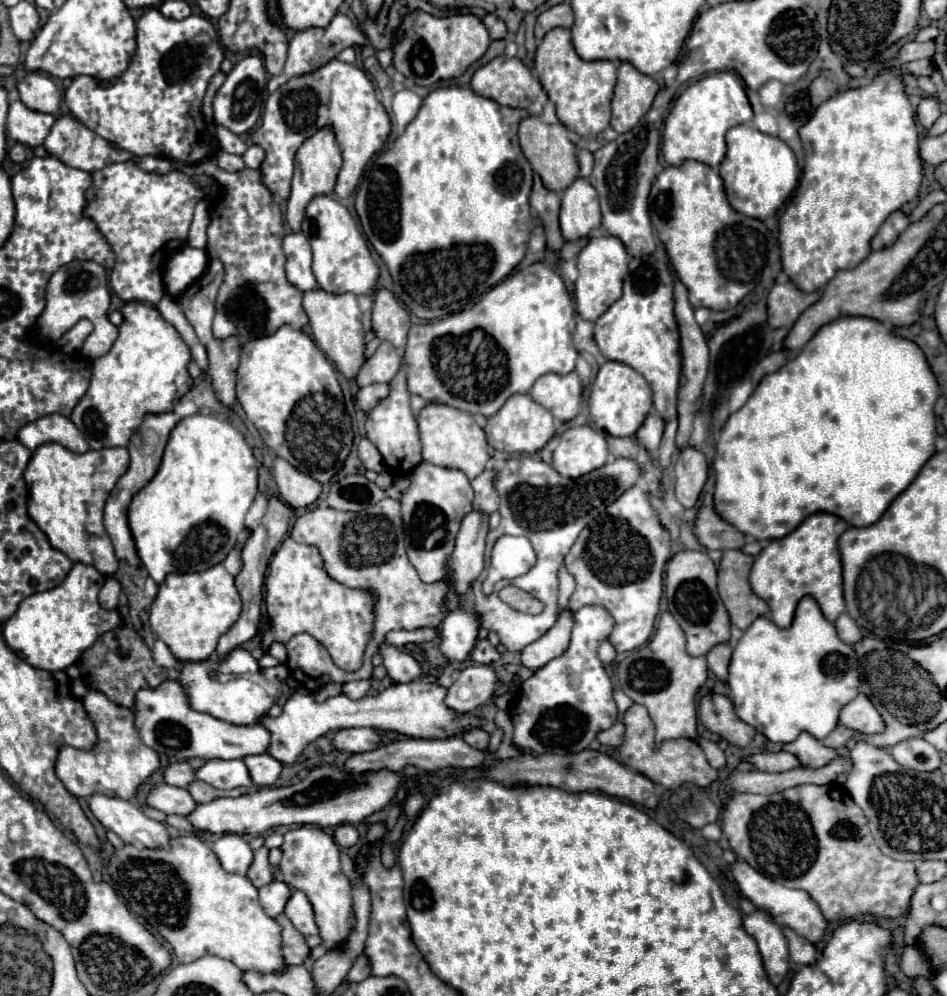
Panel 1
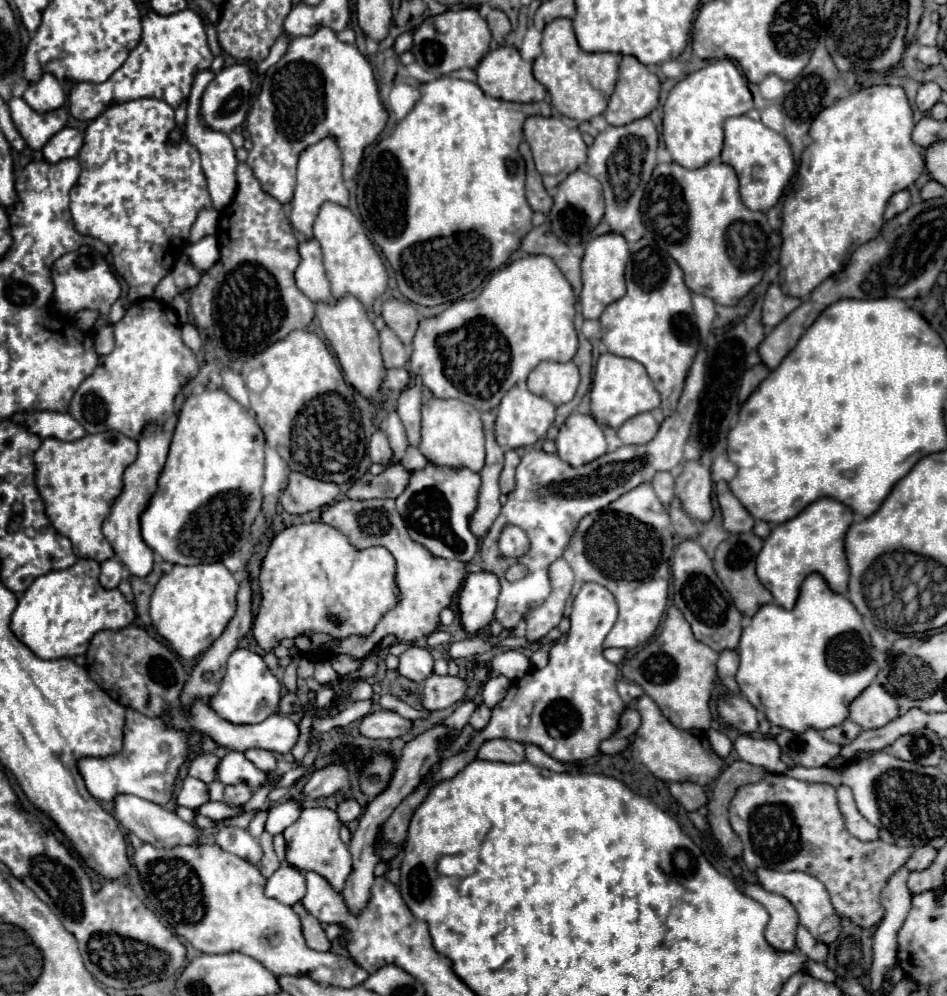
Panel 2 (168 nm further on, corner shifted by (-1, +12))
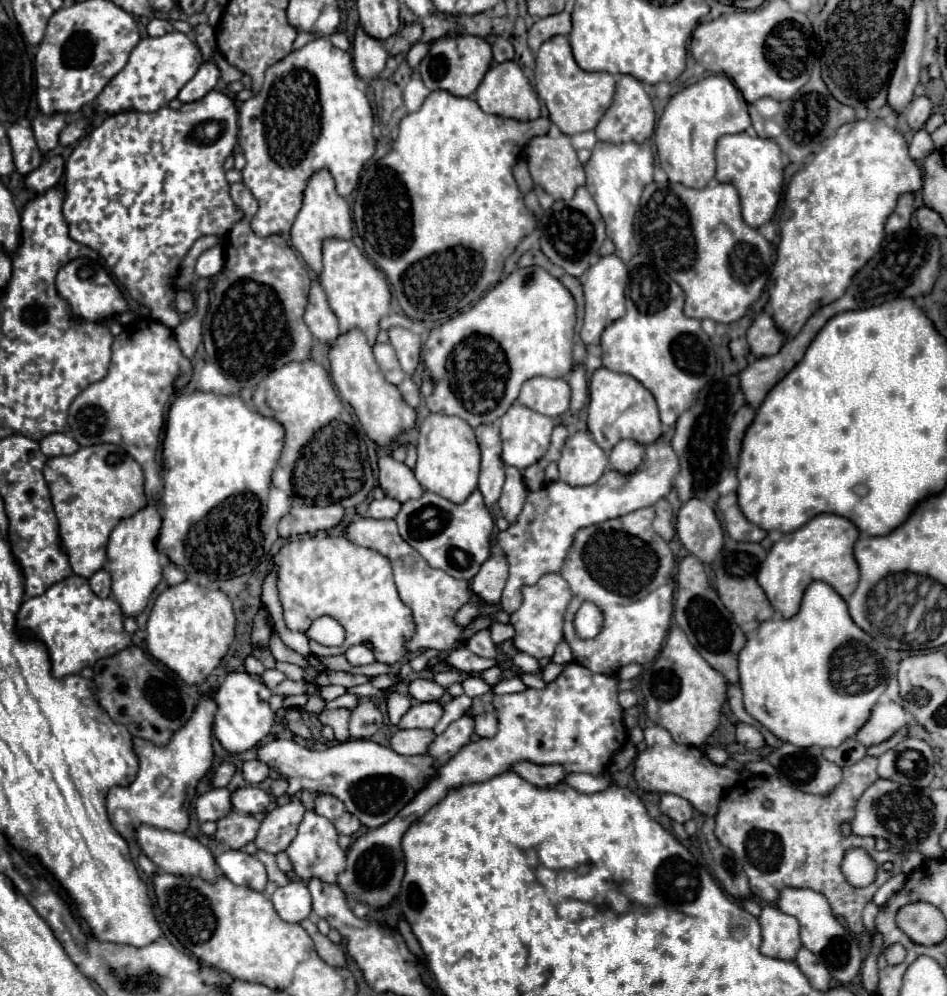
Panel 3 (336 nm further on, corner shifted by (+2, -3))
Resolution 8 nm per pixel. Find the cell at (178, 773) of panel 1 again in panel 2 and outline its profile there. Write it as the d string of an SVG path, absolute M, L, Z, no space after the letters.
M200 754L198 758L192 760L188 774L210 784L212 780L216 780L216 764L218 762L220 762L220 758L216 754Z

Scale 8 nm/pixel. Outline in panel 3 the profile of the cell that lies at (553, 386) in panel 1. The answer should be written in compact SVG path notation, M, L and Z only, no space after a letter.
M533 377L523 383L519 403L549 417L561 417L569 411L571 387L565 379Z

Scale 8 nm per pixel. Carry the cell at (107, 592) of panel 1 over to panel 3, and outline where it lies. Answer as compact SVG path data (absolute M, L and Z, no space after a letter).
M101 569L101 571L97 571L91 579L89 579L89 585L91 585L91 589L93 589L93 593L95 595L99 595L99 597L111 597L111 577L109 577L109 573L105 571L105 569Z

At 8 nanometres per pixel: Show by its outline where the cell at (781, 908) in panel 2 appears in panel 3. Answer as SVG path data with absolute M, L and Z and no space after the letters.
M765 905L759 915L759 925L763 929L761 953L767 957L793 961L801 947L797 919L785 915L775 905Z

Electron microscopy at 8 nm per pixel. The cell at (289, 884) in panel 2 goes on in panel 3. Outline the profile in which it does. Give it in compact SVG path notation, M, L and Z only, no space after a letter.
M291 881L271 895L277 915L287 923L301 923L311 915L311 895L303 881Z

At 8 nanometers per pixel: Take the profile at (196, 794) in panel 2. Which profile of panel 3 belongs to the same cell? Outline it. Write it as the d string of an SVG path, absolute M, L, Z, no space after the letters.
M227 787L225 789L211 789L203 795L199 795L195 801L195 813L197 813L199 823L217 821L221 815L225 815L225 811L231 811Z

